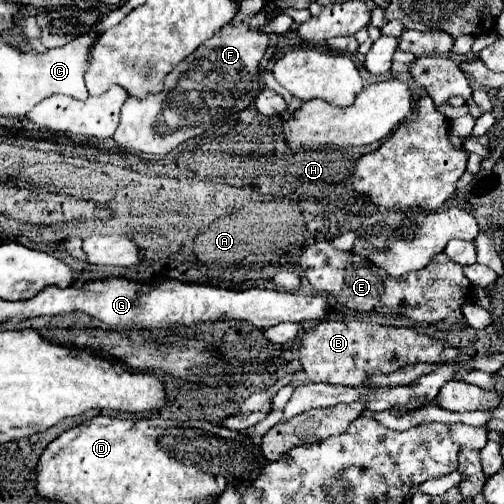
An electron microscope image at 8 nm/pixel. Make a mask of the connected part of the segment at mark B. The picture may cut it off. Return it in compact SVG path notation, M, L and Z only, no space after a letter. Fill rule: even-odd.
M322 321L302 333L300 363L312 383L330 383L330 385L348 385L360 387L372 373L392 373L404 365L426 361L426 363L444 363L454 361L460 355L458 349L446 345L444 341L422 335L406 327L386 327L378 323L360 323L360 321Z

